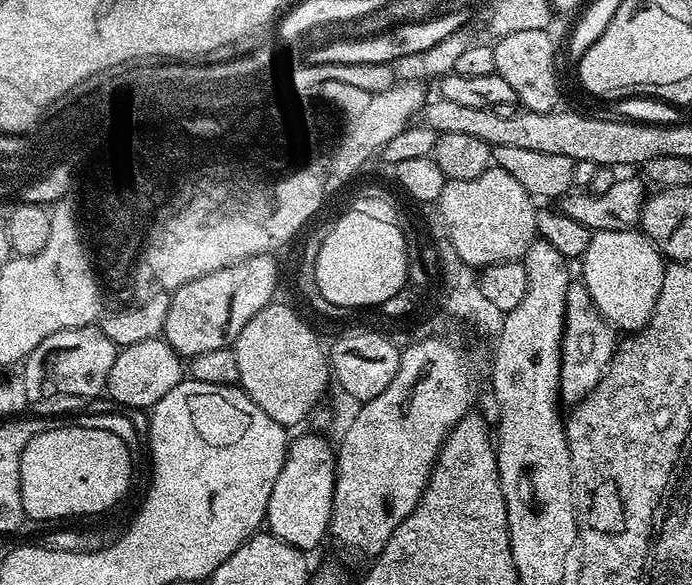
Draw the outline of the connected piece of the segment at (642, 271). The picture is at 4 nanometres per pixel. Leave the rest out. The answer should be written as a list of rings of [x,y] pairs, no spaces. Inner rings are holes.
[[[636,228],[593,232],[582,263],[582,282],[594,306],[613,329],[631,334],[645,328],[658,302],[666,267],[665,257],[661,256],[652,239]]]

